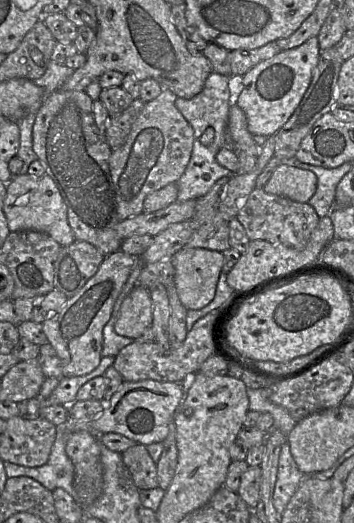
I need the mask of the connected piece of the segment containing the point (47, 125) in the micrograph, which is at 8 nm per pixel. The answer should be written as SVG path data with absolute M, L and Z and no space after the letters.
M56 90L49 94L37 112L32 129L32 148L47 174L56 184L67 207L67 220L75 240L93 245L107 257L120 250L122 239L116 232L120 222L114 187L110 175L109 159L112 149L107 143L105 131L97 127L93 116L93 100L84 92Z

